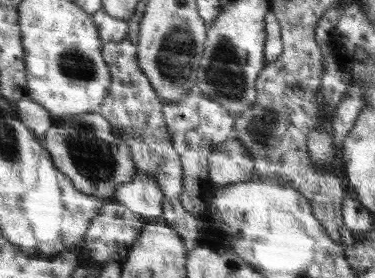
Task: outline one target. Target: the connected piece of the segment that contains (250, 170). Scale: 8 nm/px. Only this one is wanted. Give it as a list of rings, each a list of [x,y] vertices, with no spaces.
[[[231,132],[229,138],[211,153],[207,162],[213,188],[247,182],[254,175],[254,157],[234,136],[234,132]]]

